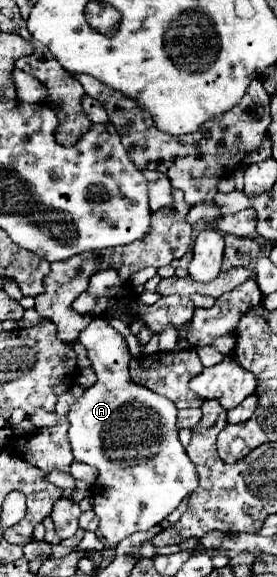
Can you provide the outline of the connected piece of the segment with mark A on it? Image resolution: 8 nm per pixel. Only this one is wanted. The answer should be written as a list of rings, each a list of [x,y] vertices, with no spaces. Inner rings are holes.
[[[95,317],[87,329],[81,331],[79,343],[87,347],[91,353],[91,363],[97,373],[97,383],[75,401],[75,407],[69,409],[67,419],[71,423],[69,427],[69,439],[73,447],[75,461],[87,463],[97,467],[99,477],[95,481],[95,493],[93,493],[93,511],[99,517],[99,531],[109,545],[117,545],[125,537],[147,531],[161,523],[169,513],[177,509],[177,505],[197,491],[199,487],[199,473],[191,459],[185,453],[185,447],[179,441],[179,429],[175,425],[177,419],[177,407],[173,401],[143,389],[143,385],[135,385],[129,381],[129,361],[133,359],[125,339],[101,317]]]

